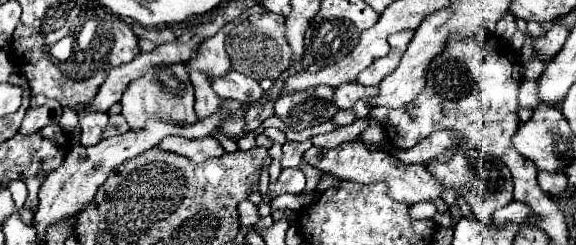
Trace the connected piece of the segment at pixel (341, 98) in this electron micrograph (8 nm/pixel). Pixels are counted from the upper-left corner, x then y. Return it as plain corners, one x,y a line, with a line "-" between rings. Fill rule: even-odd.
357,82
341,84
339,88
335,88
333,104
335,104
339,110
347,110
347,108
351,108
357,100
367,98
367,96
375,96
375,94
377,94
377,88
375,88
375,86
361,86
361,84
357,84

